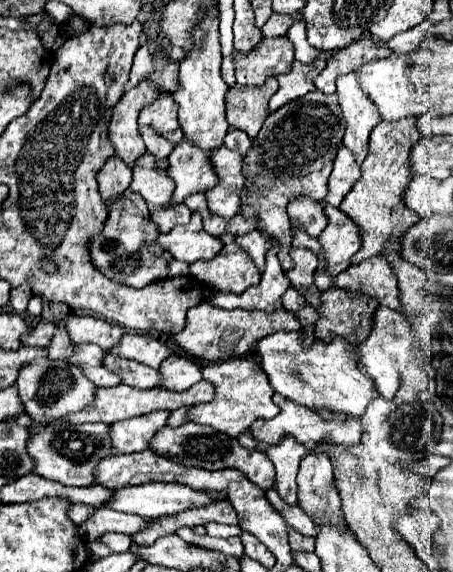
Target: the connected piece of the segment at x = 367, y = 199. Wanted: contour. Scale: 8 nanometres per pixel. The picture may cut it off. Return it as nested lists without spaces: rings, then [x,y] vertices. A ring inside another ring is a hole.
[[[407,117],[398,122],[380,122],[370,134],[370,152],[362,162],[362,176],[348,192],[340,210],[358,226],[362,236],[362,246],[350,258],[350,264],[360,264],[372,256],[382,256],[386,244],[392,238],[402,238],[410,226],[414,226],[420,218],[410,214],[406,206],[402,206],[402,190],[410,184],[410,150],[414,142],[418,142],[417,117]]]

